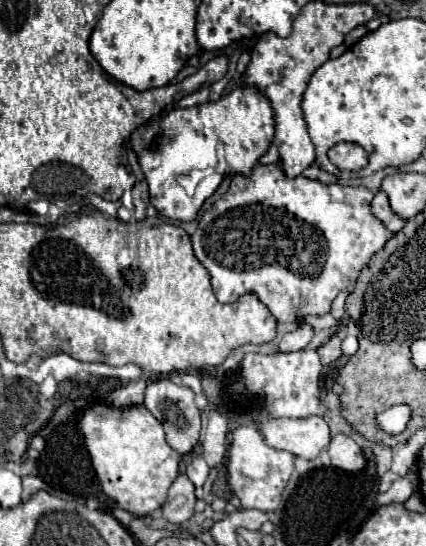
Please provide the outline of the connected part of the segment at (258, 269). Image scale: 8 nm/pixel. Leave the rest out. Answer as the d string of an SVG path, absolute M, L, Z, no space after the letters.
M275 163L275 165L257 165L253 169L253 175L249 175L249 177L235 175L231 179L229 191L219 201L215 201L209 211L203 213L197 231L191 235L193 251L195 251L195 257L199 259L199 263L209 271L213 291L215 291L215 295L217 295L217 299L221 303L233 303L233 301L237 301L245 293L255 293L259 297L259 301L273 313L273 317L279 323L301 323L309 315L319 315L321 317L321 315L329 313L333 299L343 289L351 289L357 283L361 269L367 267L369 261L371 261L371 257L385 247L385 243L389 241L389 237L393 237L393 233L371 213L371 201L373 201L373 197L375 197L375 193L371 189L363 187L363 185L359 185L359 187L347 187L347 185L339 185L339 183L325 185L321 181L307 179L303 175L299 175L295 179L289 179L289 177L285 177L281 163Z

